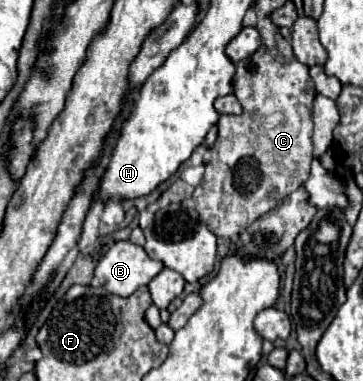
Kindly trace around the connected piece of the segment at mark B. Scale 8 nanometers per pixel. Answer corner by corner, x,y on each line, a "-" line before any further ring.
128,240
116,242
98,262
91,286
102,286
110,294
130,296
162,272
164,264
152,260
142,246

